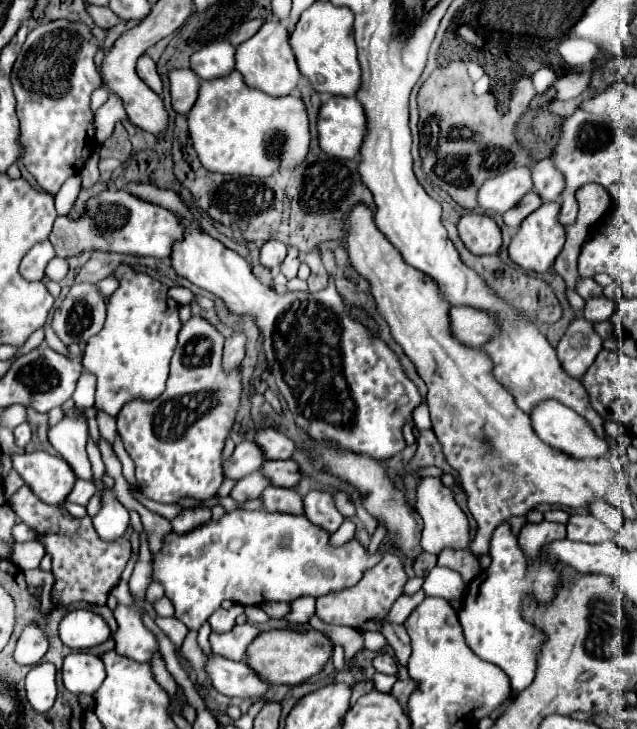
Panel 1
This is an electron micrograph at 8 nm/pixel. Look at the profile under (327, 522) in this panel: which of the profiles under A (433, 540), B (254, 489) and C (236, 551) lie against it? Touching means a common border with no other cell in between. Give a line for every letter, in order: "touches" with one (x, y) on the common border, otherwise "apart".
A: apart
B: apart
C: touches (315, 525)

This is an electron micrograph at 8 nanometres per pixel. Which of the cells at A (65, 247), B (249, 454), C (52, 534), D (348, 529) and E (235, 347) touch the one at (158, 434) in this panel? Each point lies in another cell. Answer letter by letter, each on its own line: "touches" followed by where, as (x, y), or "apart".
A: apart
B: touches (221, 469)
C: apart
D: apart
E: touches (221, 360)

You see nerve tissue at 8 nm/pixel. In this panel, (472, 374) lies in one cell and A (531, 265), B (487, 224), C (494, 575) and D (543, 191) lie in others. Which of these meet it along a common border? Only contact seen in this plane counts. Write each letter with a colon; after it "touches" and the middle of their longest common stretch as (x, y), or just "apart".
A: apart
B: apart
C: touches (492, 535)
D: apart

